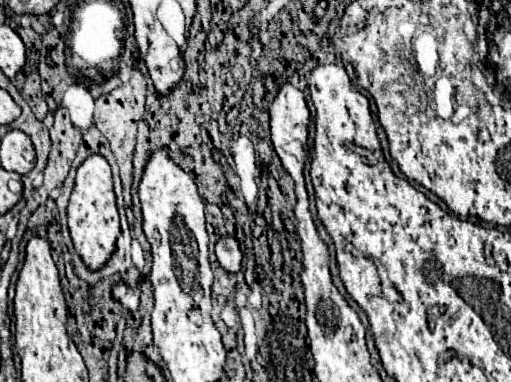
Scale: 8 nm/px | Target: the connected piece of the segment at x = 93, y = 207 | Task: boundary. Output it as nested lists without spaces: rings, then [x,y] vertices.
[[[99,154],[89,156],[75,176],[75,188],[67,206],[67,224],[75,252],[81,256],[89,270],[99,270],[115,252],[115,240],[119,236],[119,212],[115,206],[115,192],[111,180],[111,168],[107,160]]]

